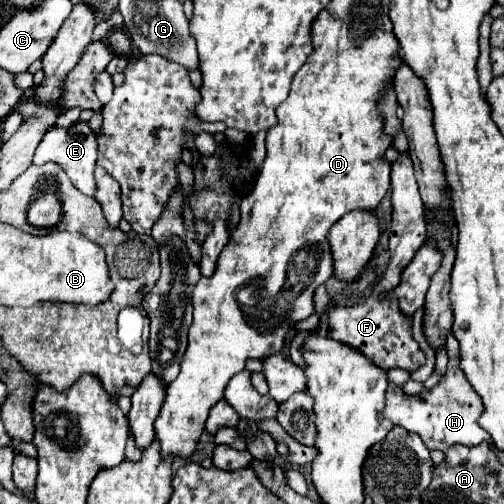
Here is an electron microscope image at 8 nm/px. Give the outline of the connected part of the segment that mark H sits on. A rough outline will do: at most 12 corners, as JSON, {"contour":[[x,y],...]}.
{"contour":[[446,342],[442,380],[418,396],[386,390],[382,412],[428,450],[490,442],[482,402]]}

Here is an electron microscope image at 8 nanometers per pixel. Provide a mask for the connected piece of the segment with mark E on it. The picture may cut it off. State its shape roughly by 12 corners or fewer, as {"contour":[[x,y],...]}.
{"contour":[[88,124],[52,128],[34,164],[58,164],[82,194],[96,182],[96,134]]}

